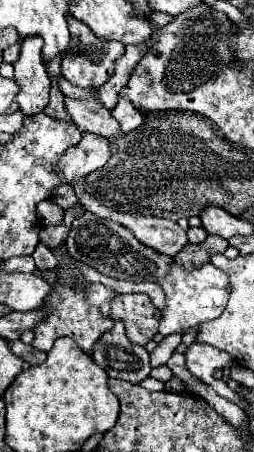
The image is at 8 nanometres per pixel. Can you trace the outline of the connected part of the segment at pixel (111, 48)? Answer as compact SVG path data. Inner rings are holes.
M70 17L70 31L80 37L80 51L74 59L62 59L60 69L76 87L102 87L114 71L114 61L122 55L124 47L118 41L102 41L78 19Z

